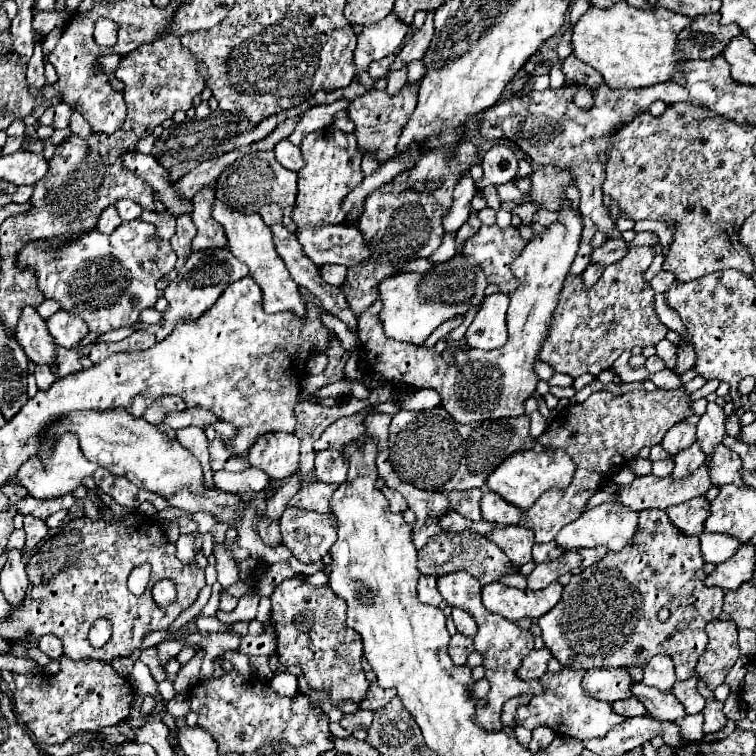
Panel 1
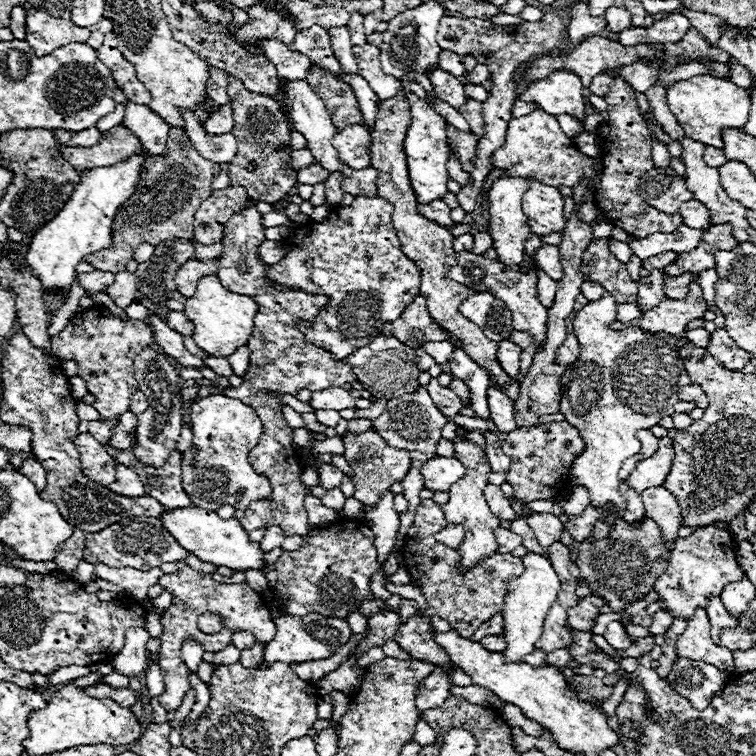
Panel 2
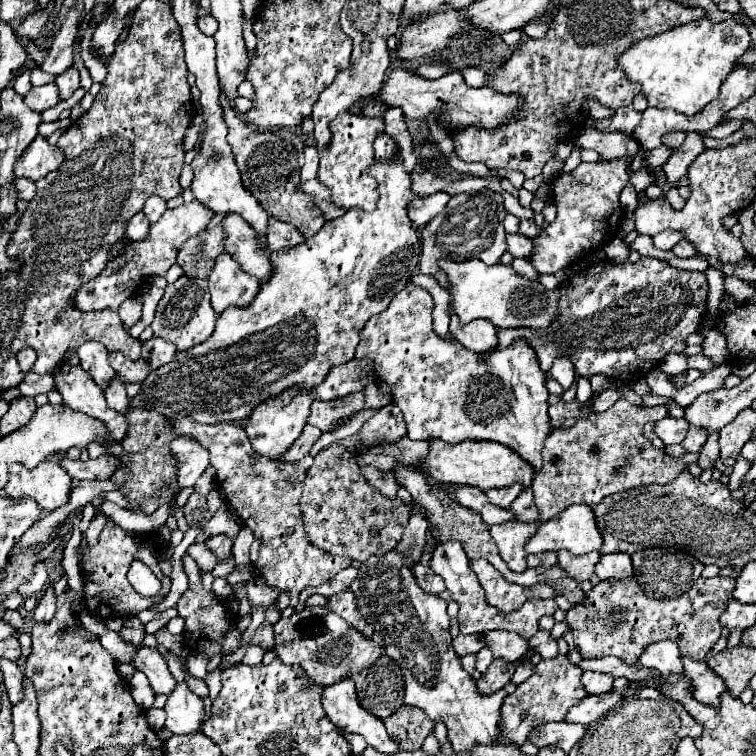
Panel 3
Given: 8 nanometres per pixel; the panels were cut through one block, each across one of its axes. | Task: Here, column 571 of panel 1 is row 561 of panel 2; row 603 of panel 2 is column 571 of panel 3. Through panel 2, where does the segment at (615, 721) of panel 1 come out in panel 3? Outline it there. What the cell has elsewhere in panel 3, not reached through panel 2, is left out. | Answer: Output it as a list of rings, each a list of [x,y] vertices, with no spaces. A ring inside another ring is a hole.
[[[556,656],[550,660],[540,660],[536,664],[534,674],[516,686],[514,694],[508,694],[502,704],[502,730],[506,732],[506,740],[522,746],[528,734],[552,720],[564,720],[568,710],[578,704],[588,692],[580,682],[582,668],[572,664],[568,656]]]

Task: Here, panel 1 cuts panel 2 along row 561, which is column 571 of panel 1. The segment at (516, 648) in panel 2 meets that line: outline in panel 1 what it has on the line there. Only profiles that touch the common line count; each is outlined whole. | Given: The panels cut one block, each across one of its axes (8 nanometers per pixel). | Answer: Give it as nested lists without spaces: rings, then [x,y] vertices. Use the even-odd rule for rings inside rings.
[[[600,504],[592,510],[586,510],[578,520],[570,522],[566,528],[562,528],[556,536],[556,542],[564,546],[566,550],[576,550],[576,548],[594,548],[594,546],[606,546],[608,550],[622,550],[632,538],[634,532],[638,530],[638,514],[632,512],[630,508],[622,504]]]

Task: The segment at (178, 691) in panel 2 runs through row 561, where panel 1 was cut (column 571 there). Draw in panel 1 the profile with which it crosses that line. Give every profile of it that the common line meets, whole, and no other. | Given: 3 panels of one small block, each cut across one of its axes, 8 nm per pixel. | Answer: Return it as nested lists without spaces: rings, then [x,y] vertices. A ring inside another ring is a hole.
[[[540,166],[532,176],[532,188],[526,194],[528,202],[538,204],[544,210],[558,210],[560,202],[564,200],[564,188],[572,184],[570,176],[564,170],[554,166]]]

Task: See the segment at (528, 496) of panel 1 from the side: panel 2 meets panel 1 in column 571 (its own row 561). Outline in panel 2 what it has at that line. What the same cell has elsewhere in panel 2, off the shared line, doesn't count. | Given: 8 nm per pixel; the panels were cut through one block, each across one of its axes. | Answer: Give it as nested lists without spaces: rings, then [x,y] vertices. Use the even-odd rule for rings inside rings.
[[[458,428],[458,438],[454,440],[454,456],[466,466],[466,476],[462,480],[458,480],[456,484],[452,484],[450,488],[450,500],[442,506],[446,520],[464,526],[466,534],[464,534],[464,542],[460,544],[458,552],[462,556],[460,560],[460,572],[468,572],[468,568],[474,568],[476,564],[480,564],[480,560],[496,554],[498,544],[494,540],[494,530],[500,526],[500,520],[490,512],[490,506],[484,498],[484,488],[488,484],[488,472],[490,472],[490,464],[488,458],[484,454],[482,448],[476,448],[474,444],[470,444],[464,436],[464,428]]]

